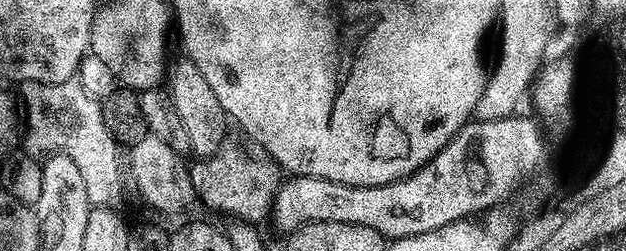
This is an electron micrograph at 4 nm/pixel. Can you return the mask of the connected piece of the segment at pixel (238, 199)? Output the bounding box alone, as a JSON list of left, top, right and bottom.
[189,139,284,223]

